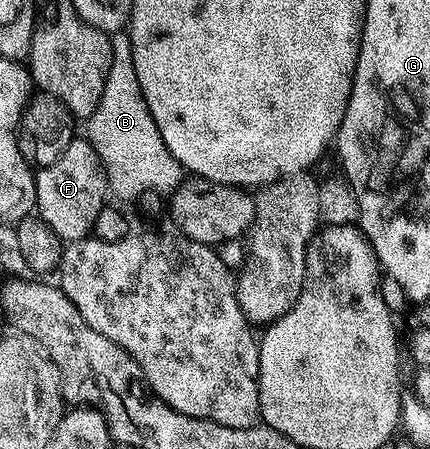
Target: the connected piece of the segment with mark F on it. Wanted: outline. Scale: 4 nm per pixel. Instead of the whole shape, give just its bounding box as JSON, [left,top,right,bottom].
[35,136,108,243]

